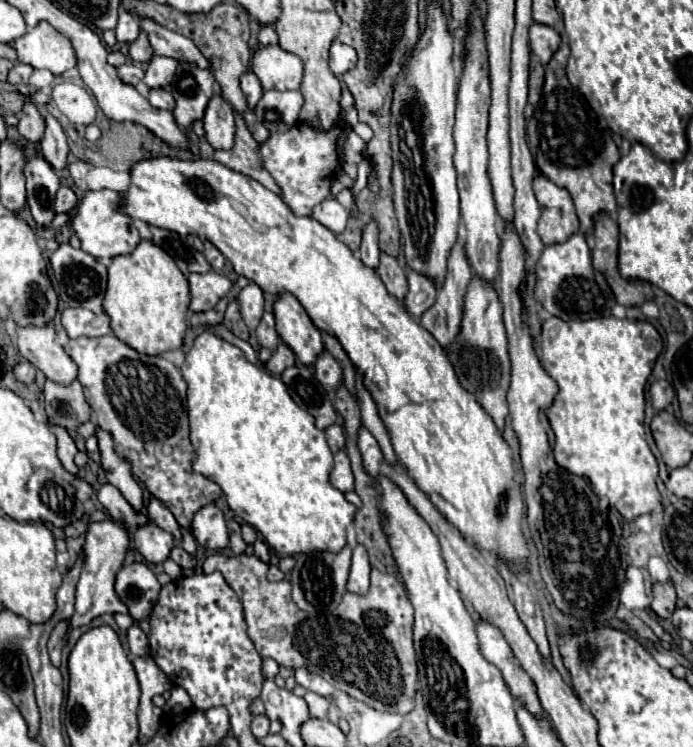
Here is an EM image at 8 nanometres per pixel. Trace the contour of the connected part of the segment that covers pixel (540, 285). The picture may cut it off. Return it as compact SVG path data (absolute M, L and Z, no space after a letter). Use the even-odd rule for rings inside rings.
M576 233L564 243L544 247L542 257L538 259L534 271L536 271L536 289L534 289L536 301L540 301L550 315L562 321L572 321L572 319L586 321L586 319L612 315L616 299L612 295L612 289L604 281L602 273L598 273L592 267L590 249L584 235Z

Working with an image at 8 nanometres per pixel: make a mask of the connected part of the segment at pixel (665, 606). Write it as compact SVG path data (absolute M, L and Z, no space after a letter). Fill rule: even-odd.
M654 583L652 587L654 599L652 599L652 611L662 617L662 619L670 619L674 609L676 609L676 591L674 585L668 583Z

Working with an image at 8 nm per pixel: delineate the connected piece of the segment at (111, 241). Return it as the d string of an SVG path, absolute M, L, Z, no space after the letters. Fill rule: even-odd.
M110 189L84 193L70 225L72 225L74 233L78 235L78 239L82 241L82 249L86 253L100 257L100 259L112 259L118 255L132 253L136 249L136 245L142 241L138 229L134 227L132 217L122 213L120 207L122 207L122 193L116 193Z

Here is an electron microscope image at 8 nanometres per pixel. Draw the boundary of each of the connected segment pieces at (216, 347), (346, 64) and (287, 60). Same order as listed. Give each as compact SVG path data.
M208 329L196 337L180 369L188 383L186 406L190 441L198 453L194 471L218 483L230 509L258 529L266 543L280 555L308 551L338 553L346 545L346 527L352 523L356 507L328 481L328 473L332 471L332 453L326 445L324 431L316 429L314 417L292 401L286 385L278 377L248 363L236 345Z
M338 39L330 47L330 69L336 77L350 71L356 65L356 51L350 45L340 43Z
M266 45L254 51L252 71L258 75L264 89L298 89L302 81L300 57L278 45Z

